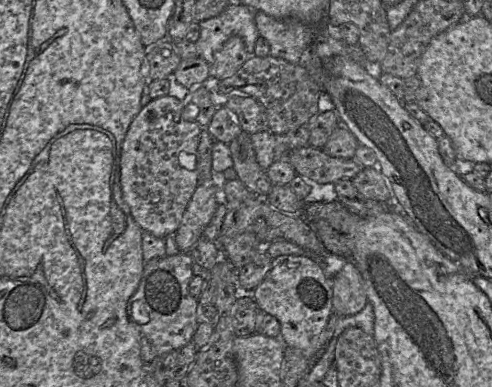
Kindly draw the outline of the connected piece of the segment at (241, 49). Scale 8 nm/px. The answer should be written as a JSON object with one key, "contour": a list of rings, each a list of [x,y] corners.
{"contour":[[[230,37],[215,54],[215,60],[211,65],[211,77],[223,80],[233,76],[251,56],[255,55],[247,52],[241,37]]]}

